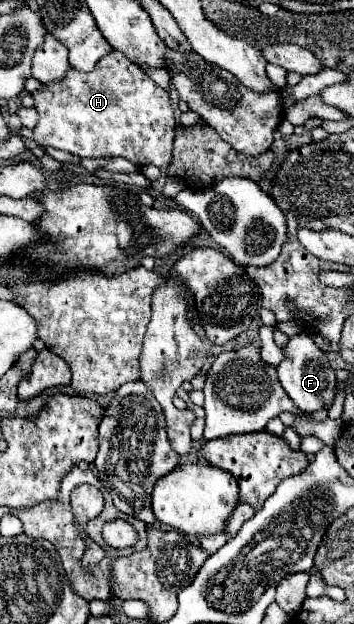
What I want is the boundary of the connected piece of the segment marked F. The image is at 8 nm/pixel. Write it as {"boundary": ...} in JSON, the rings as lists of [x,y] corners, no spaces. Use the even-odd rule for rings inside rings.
{"boundary":[[[297,333],[289,337],[289,341],[281,347],[283,361],[277,365],[277,375],[287,391],[287,395],[293,399],[293,403],[303,409],[305,413],[313,413],[323,409],[323,405],[331,405],[335,397],[335,371],[331,365],[327,365],[325,353],[313,343],[313,339],[307,333]]]}

